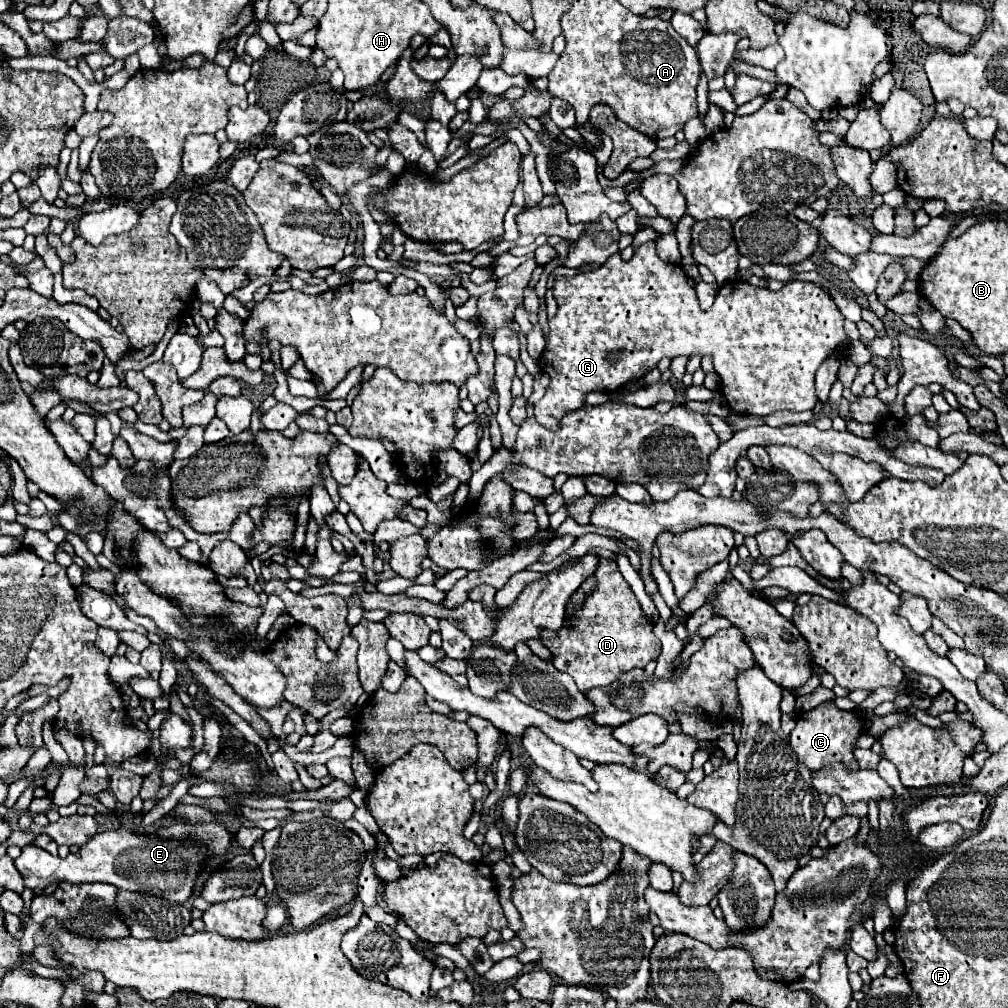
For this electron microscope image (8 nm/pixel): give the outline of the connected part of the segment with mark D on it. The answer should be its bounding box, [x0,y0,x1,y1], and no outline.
[540,558,660,694]

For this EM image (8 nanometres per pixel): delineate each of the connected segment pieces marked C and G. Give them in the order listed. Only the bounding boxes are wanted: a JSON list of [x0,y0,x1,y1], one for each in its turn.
[[790,702,864,772],[534,242,848,430]]

